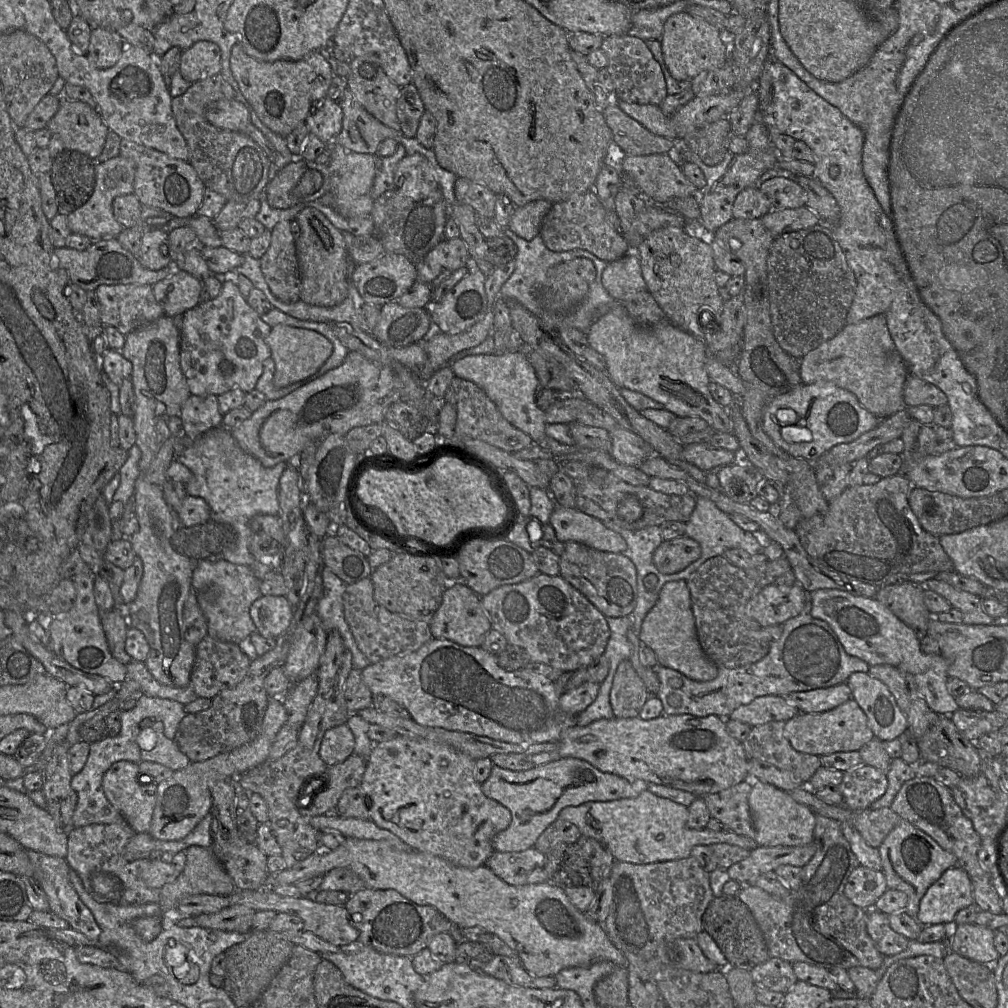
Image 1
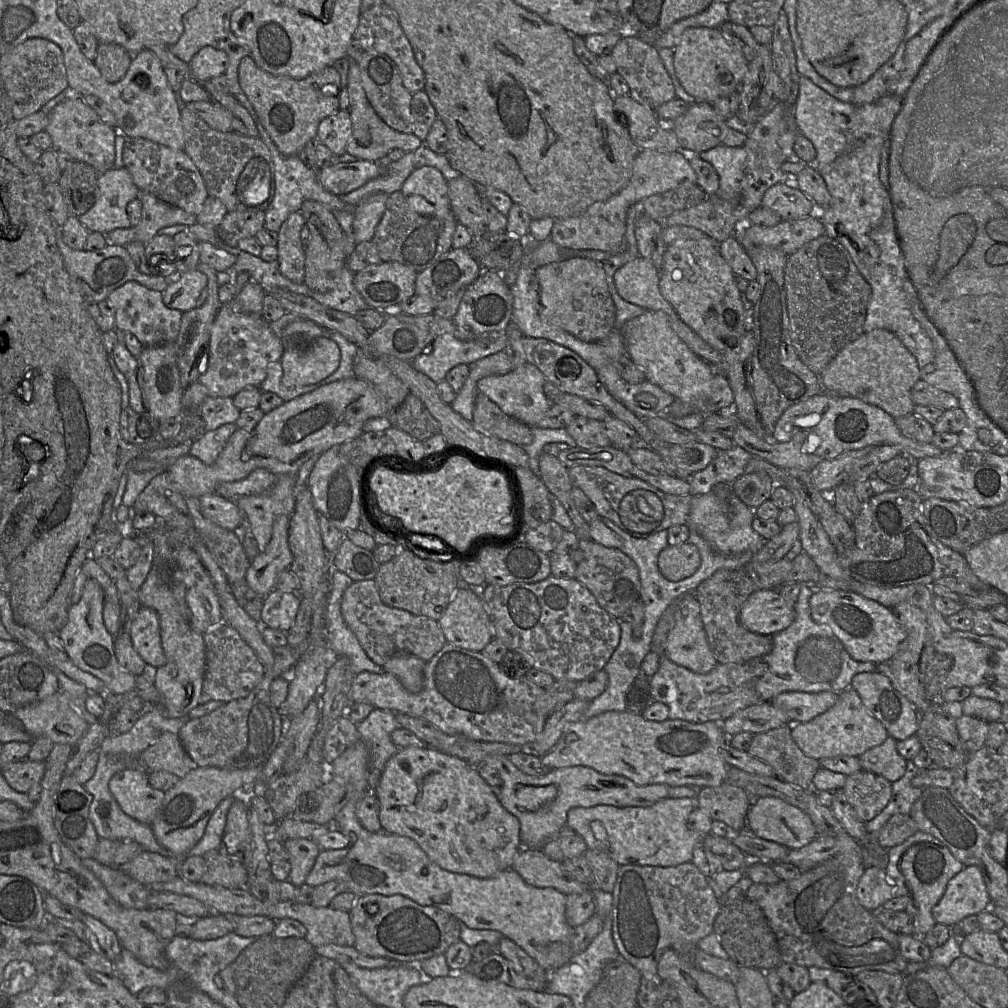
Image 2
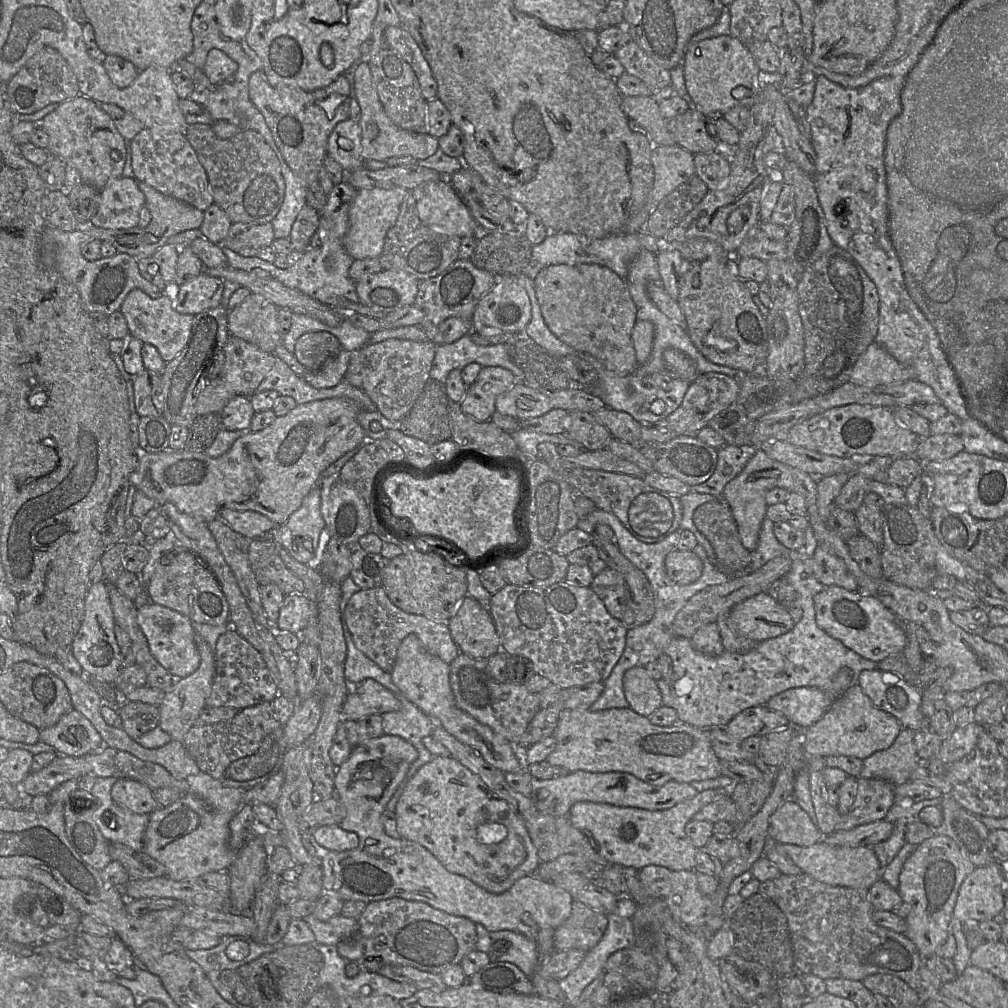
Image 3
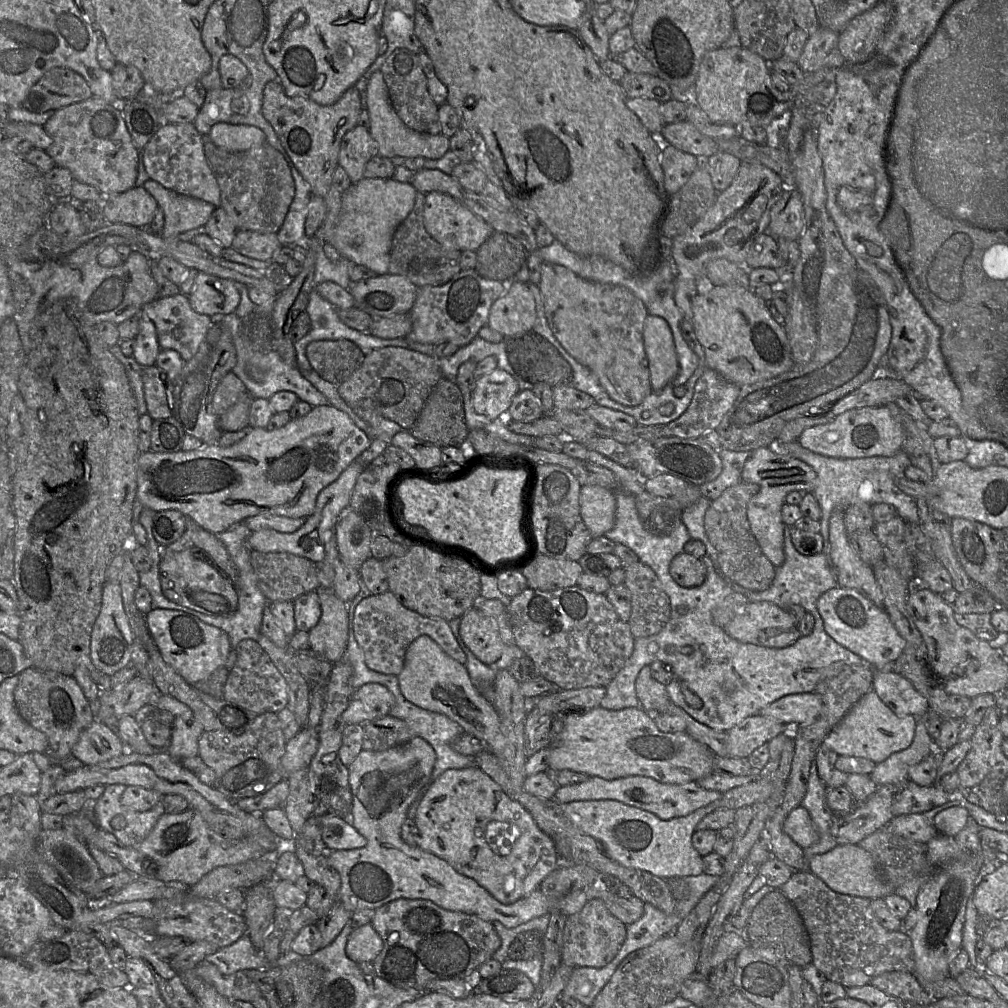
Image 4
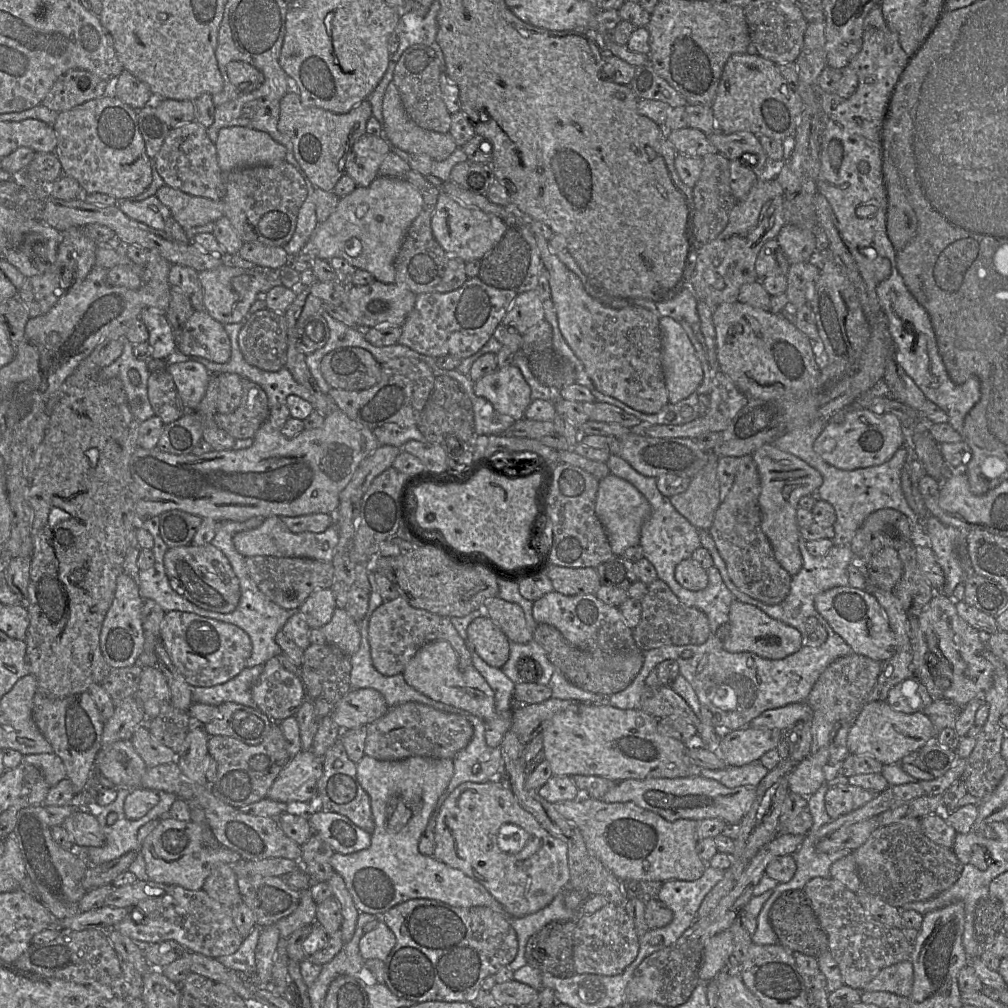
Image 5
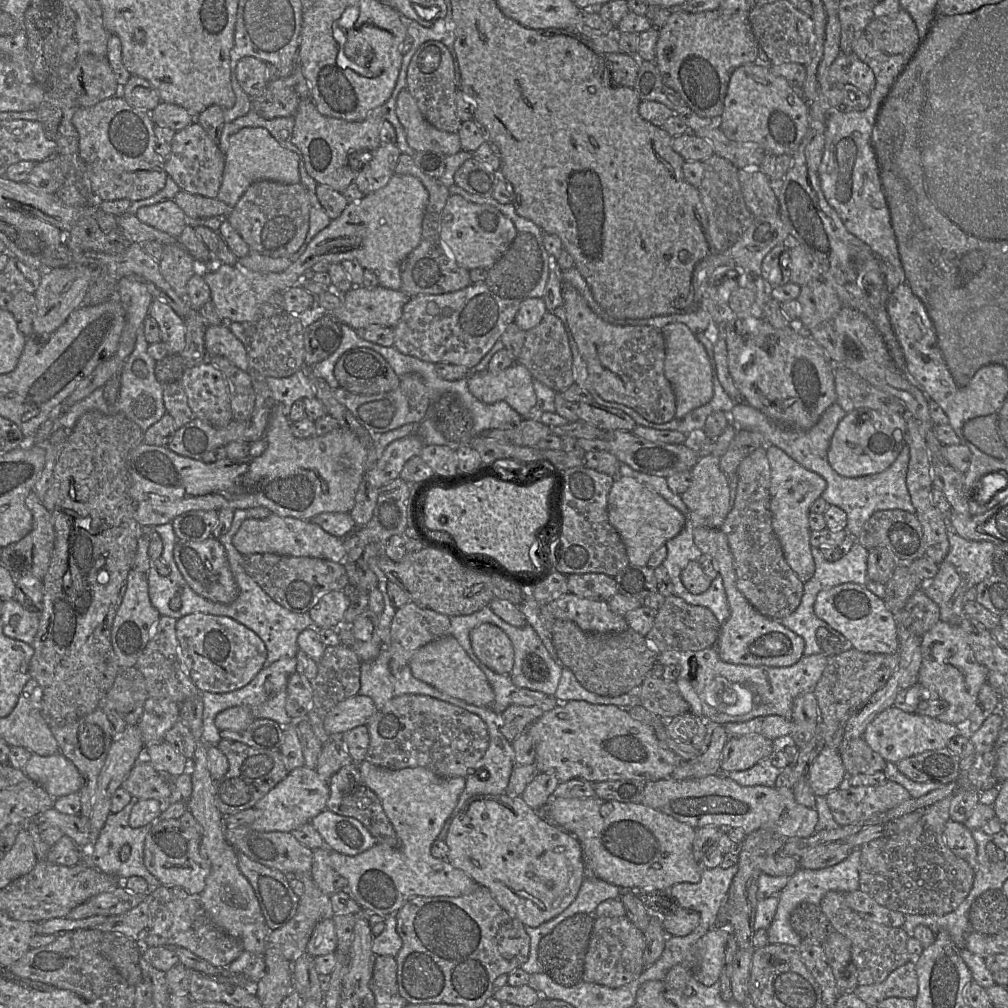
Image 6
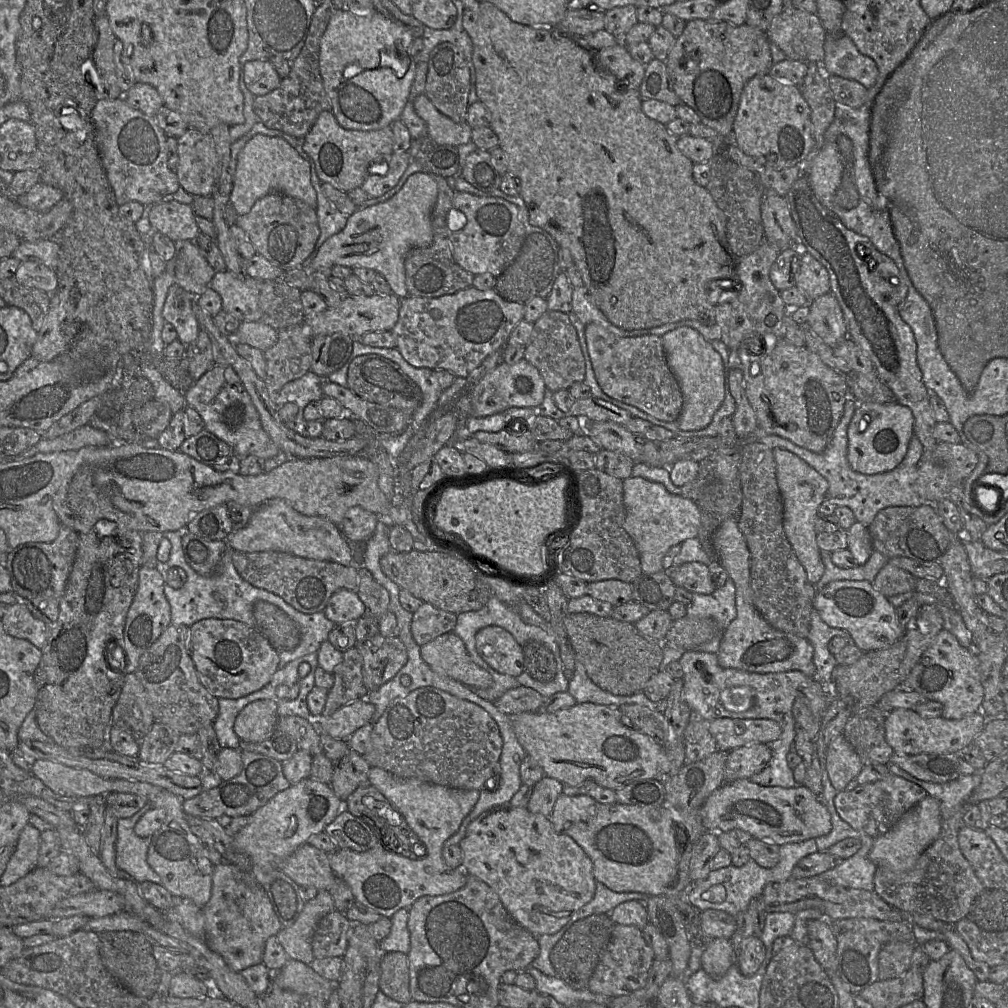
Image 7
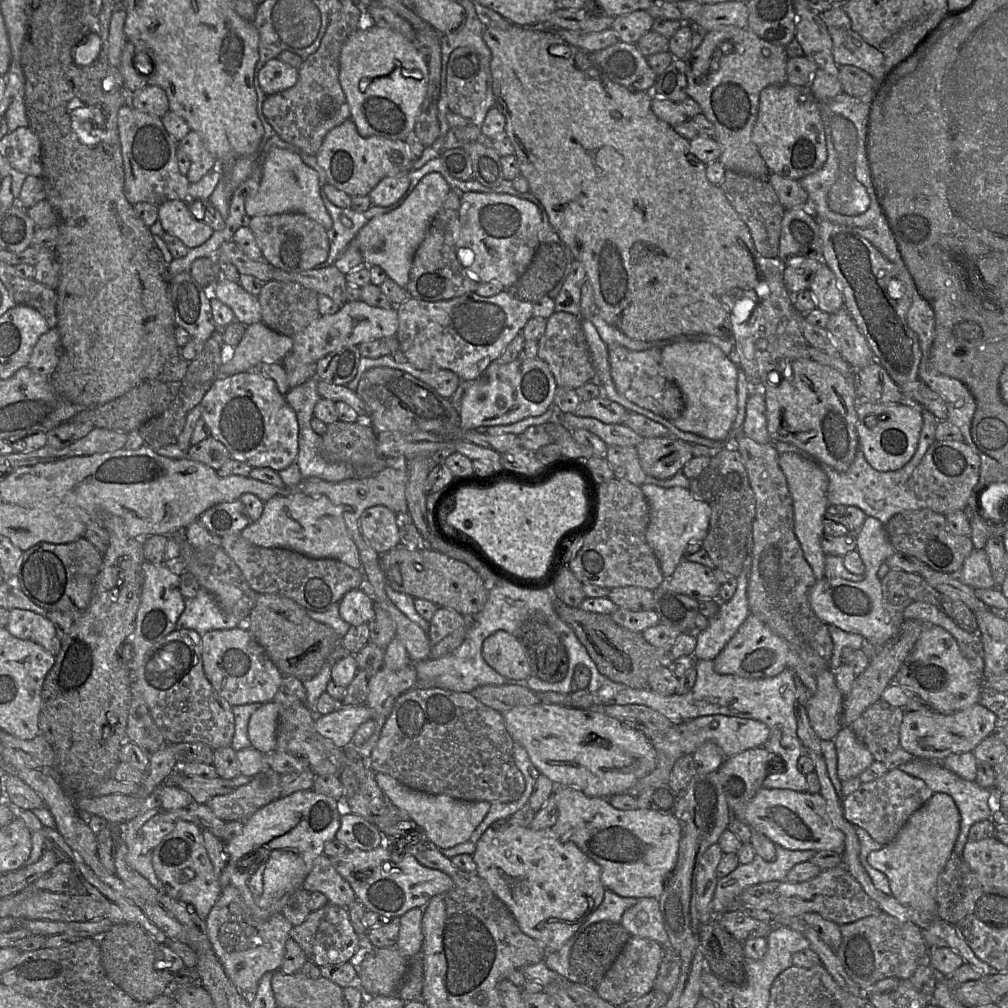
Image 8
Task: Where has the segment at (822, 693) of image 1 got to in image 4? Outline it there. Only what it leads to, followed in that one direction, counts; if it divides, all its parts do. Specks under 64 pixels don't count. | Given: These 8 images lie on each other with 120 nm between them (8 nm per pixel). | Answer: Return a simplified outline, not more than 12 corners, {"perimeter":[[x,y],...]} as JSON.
{"perimeter":[[815,692],[783,696],[758,714],[794,727],[821,709]]}

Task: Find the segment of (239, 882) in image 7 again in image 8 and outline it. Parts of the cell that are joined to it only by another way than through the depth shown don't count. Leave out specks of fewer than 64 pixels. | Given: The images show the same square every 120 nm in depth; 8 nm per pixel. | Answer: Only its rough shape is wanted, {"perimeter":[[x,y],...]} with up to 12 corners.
{"perimeter":[[222,887],[205,922],[226,975],[250,1005],[280,970],[294,926],[255,918]]}

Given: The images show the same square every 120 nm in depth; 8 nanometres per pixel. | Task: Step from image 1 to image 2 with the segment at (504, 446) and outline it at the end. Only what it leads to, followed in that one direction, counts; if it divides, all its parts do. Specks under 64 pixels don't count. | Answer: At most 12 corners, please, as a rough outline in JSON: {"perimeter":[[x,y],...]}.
{"perimeter":[[482,393],[471,422],[477,431],[521,447],[532,427],[505,414]]}

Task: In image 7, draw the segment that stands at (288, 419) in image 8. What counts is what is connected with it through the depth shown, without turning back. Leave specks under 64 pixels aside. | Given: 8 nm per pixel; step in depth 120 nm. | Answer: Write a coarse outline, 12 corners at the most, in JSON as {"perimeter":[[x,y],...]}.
{"perimeter":[[232,367],[184,392],[205,428],[239,458],[281,452]]}

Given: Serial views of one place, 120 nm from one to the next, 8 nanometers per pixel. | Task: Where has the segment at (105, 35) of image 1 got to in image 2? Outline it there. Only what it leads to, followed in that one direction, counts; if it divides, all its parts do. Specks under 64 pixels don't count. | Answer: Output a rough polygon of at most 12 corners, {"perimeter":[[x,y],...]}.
{"perimeter":[[99,43],[93,61],[109,83],[120,81],[132,54]]}

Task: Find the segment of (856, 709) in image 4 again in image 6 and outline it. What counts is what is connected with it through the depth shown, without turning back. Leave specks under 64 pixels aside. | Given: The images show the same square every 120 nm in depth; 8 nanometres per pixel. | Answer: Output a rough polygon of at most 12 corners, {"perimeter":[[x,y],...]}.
{"perimeter":[[892,706],[862,737],[886,762],[947,747],[966,733]]}

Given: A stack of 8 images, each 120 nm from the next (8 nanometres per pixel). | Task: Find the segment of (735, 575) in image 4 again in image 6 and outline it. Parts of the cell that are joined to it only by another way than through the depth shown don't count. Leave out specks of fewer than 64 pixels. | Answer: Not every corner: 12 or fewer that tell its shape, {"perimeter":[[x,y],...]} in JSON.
{"perimeter":[[766,447],[737,470],[720,527],[737,588],[780,621],[804,583],[787,564],[770,511]]}

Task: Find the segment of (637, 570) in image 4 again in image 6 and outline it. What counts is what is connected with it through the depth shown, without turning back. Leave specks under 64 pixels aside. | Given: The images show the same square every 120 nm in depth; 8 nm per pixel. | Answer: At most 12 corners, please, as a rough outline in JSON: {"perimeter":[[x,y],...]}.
{"perimeter":[[665,597],[645,636],[657,653],[717,645],[713,612]]}

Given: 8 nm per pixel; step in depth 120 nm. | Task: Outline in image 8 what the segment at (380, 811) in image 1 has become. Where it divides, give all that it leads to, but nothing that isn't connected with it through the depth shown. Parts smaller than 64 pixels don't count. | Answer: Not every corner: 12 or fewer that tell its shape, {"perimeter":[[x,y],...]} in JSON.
{"perimeter":[[492,823],[476,874],[559,950],[599,907],[601,868],[551,828]]}

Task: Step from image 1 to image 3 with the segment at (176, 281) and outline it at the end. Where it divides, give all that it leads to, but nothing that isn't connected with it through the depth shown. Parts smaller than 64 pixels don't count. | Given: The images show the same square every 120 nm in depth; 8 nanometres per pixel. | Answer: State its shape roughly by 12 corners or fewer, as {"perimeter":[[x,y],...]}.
{"perimeter":[[202,272],[172,290],[197,315],[222,305],[224,280]]}

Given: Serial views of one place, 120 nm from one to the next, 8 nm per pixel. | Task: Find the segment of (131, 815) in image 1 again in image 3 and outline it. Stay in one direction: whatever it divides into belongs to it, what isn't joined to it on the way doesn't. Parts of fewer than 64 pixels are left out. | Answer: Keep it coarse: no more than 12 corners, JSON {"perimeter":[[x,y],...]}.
{"perimeter":[[118,778],[113,800],[137,814],[159,807],[153,790],[130,778]]}

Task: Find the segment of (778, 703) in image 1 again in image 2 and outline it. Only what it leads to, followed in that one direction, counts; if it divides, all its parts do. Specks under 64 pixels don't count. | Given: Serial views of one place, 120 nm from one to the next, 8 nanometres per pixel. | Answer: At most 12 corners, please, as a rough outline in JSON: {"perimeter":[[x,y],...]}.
{"perimeter":[[773,702],[748,706],[721,723],[731,737],[789,724]]}

